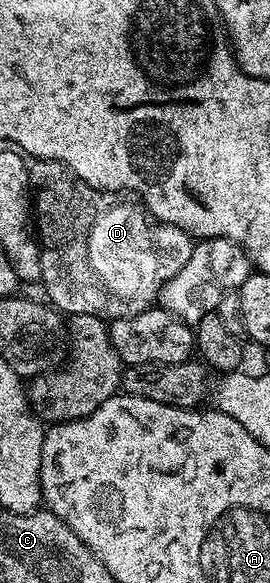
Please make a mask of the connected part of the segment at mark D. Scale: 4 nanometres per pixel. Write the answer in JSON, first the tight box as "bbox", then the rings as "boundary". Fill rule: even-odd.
{"bbox":[29,160,195,312],"boundary":[[[34,160],[29,167],[32,214],[42,247],[40,286],[46,289],[45,297],[51,303],[90,302],[98,308],[102,302],[98,293],[103,290],[110,306],[119,302],[130,312],[151,309],[162,285],[188,264],[195,239],[155,220],[137,201],[121,202],[117,193],[92,188],[62,162]]]}

